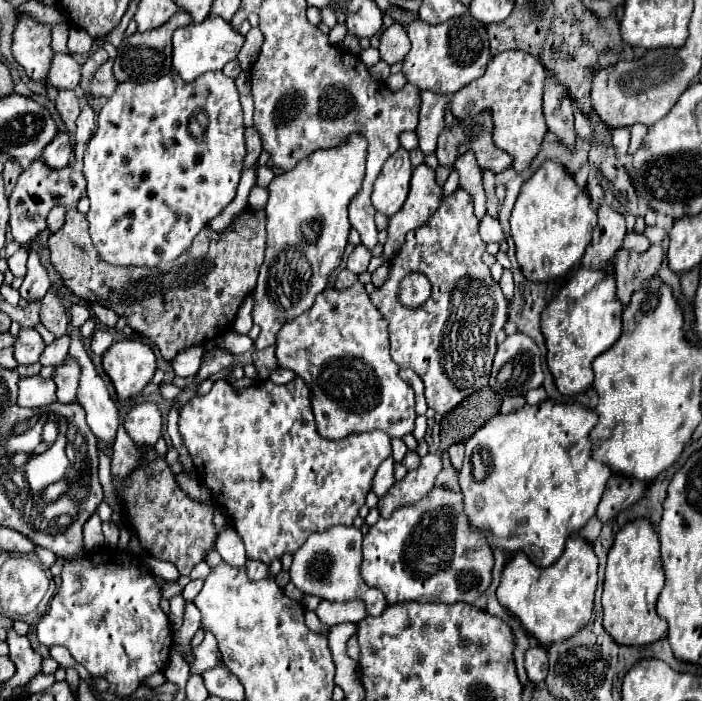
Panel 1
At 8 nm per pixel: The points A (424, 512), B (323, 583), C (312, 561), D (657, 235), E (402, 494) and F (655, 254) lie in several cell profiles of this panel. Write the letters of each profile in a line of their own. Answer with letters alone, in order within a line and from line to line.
A
B C
D
E
F

